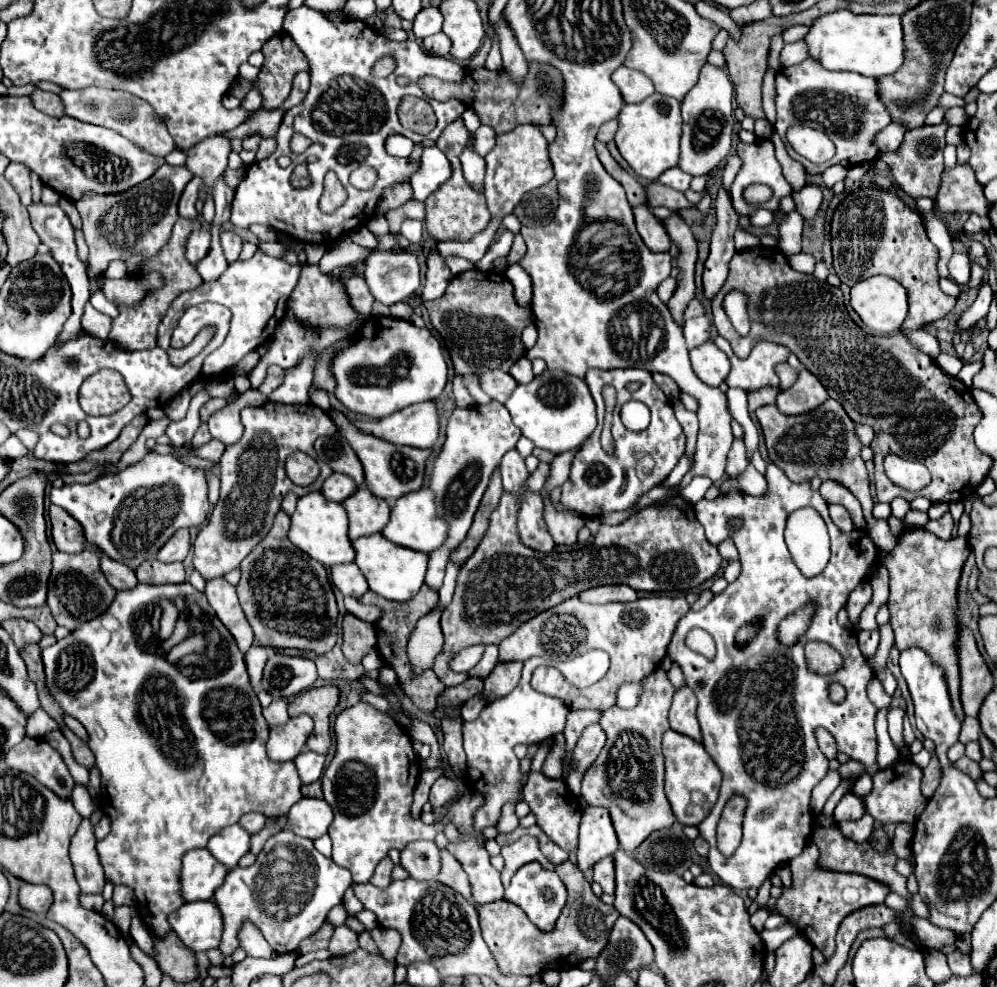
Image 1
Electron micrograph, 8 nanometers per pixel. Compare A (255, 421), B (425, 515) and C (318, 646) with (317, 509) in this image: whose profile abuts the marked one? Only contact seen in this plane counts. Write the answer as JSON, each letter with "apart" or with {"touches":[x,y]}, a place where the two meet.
{"A":{"touches":[309,492]},"B":"apart","C":{"touches":[300,548]}}

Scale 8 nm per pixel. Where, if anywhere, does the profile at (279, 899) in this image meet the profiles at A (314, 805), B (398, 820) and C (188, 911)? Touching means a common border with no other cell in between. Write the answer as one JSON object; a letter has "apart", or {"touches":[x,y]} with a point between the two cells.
{"A":{"touches":[298,834]},"B":{"touches":[344,867]},"C":{"touches":[222,921]}}

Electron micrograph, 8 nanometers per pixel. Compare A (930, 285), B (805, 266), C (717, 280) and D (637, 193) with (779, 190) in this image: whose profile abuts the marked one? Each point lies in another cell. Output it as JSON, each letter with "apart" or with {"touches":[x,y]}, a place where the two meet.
{"A":"apart","B":"apart","C":{"touches":[732,204]},"D":"apart"}

